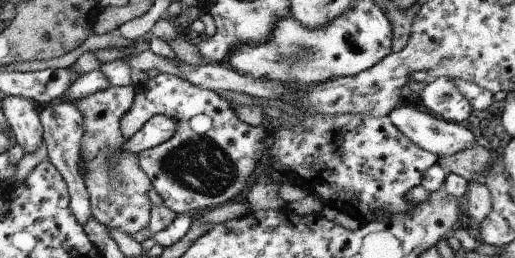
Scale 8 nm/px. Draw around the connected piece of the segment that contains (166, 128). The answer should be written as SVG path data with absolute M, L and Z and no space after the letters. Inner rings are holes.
M164 114L151 117L134 135L128 138L121 150L135 154L168 141L176 131L176 122Z

